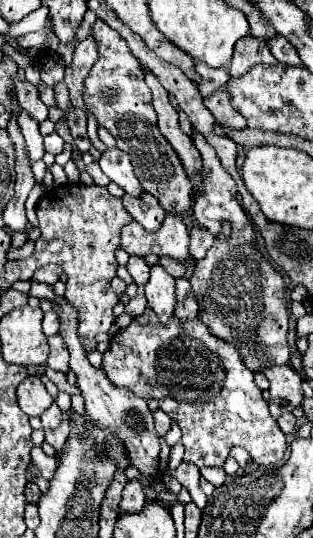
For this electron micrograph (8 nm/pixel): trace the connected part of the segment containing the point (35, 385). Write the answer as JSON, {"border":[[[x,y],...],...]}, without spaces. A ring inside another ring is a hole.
{"border":[[[30,375],[18,385],[18,403],[26,415],[42,415],[52,403],[52,395],[46,391],[40,375]]]}

